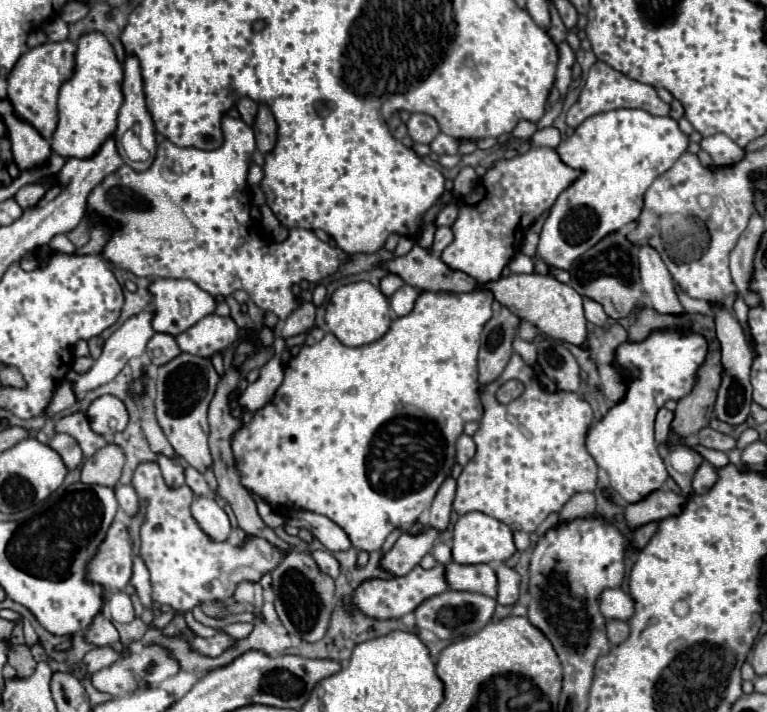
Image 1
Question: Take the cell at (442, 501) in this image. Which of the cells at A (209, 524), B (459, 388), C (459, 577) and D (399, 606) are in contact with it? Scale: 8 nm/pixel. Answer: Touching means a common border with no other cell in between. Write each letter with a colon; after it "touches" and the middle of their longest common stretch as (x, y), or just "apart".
A: apart
B: touches (436, 492)
C: apart
D: apart

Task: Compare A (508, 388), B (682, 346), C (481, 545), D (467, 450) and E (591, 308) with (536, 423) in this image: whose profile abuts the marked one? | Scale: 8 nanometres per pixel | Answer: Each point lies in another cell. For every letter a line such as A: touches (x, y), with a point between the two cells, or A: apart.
A: touches (517, 397)
B: touches (588, 450)
C: touches (489, 516)
D: touches (475, 451)
E: apart

